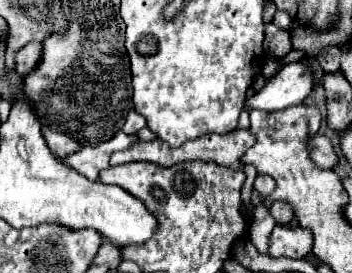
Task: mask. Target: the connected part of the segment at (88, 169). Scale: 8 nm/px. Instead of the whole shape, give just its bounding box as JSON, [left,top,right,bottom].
[65,132,137,180]

